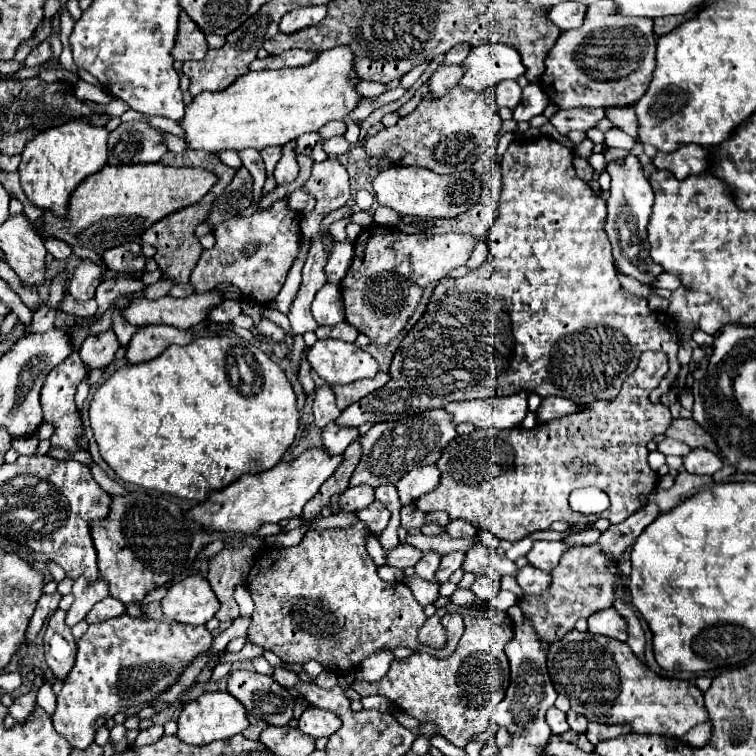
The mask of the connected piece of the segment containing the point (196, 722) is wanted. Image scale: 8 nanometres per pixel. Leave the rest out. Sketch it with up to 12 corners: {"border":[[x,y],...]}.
{"border":[[228,691],[202,693],[178,719],[178,739],[208,745],[248,727]]}

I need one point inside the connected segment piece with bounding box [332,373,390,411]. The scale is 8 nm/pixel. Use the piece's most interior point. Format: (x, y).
(345, 394)

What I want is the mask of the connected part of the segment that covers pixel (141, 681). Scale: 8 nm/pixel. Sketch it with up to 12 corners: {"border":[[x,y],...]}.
{"border":[[120,615],[90,625],[54,729],[86,749],[178,683],[214,637]]}

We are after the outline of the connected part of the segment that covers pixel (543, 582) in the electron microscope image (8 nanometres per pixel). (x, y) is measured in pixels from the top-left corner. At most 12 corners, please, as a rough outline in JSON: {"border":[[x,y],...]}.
{"border":[[526,565],[516,581],[526,595],[546,591],[552,575]]}

